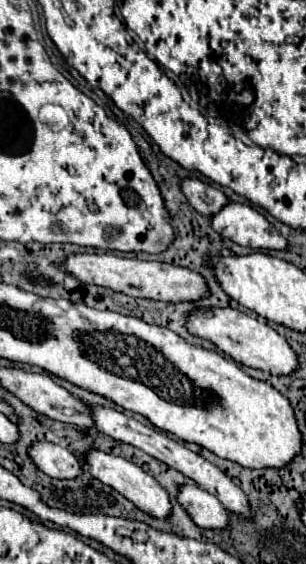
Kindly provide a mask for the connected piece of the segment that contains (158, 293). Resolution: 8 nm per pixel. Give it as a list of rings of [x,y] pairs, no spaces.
[[[106,252],[102,256],[100,254],[74,254],[74,256],[68,256],[62,266],[84,284],[98,284],[114,292],[122,292],[136,298],[150,298],[150,300],[160,300],[160,302],[194,302],[208,294],[206,282],[198,272],[190,272],[180,266],[172,266],[164,262],[122,258],[122,256],[114,256]]]

